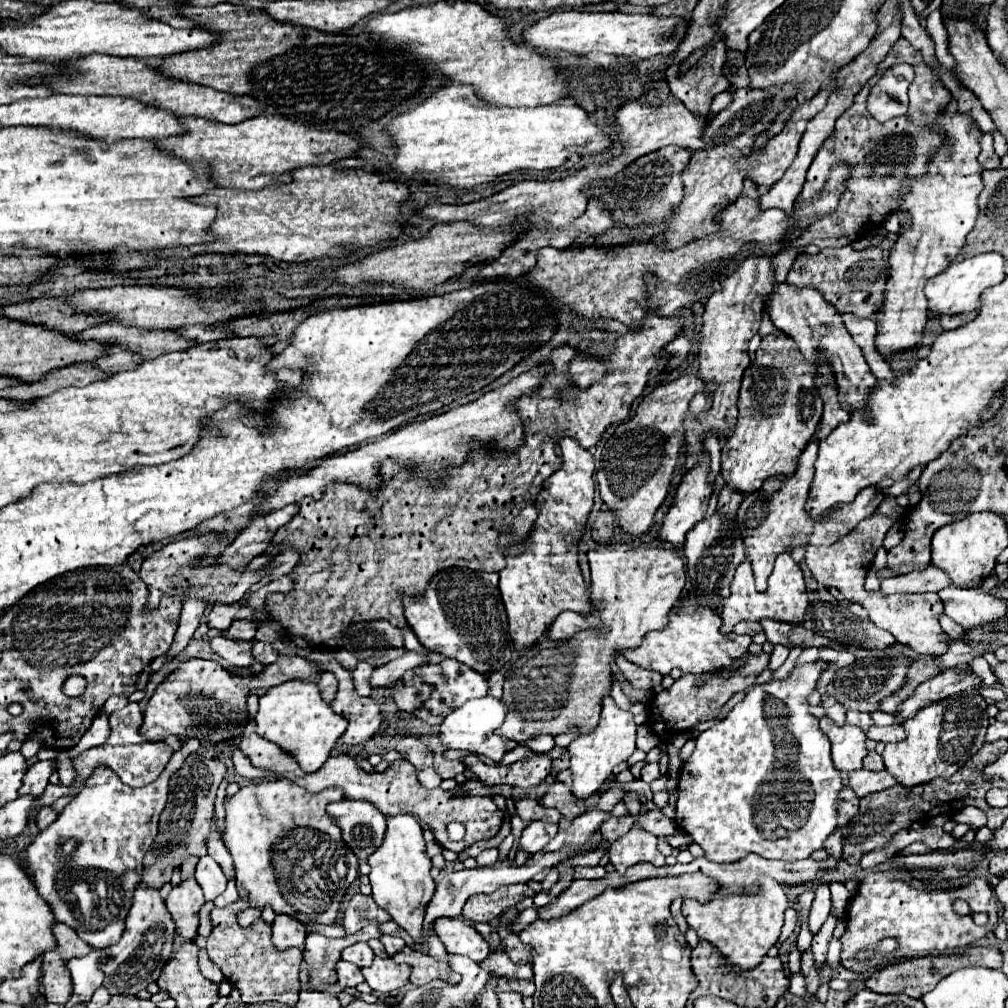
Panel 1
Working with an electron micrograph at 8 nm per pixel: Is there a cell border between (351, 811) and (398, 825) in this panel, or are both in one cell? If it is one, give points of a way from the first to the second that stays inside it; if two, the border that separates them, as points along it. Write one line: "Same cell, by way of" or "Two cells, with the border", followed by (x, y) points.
Two cells, with the border (367, 861), (369, 856), (377, 848), (380, 848), (383, 843), (386, 830), (386, 815)

